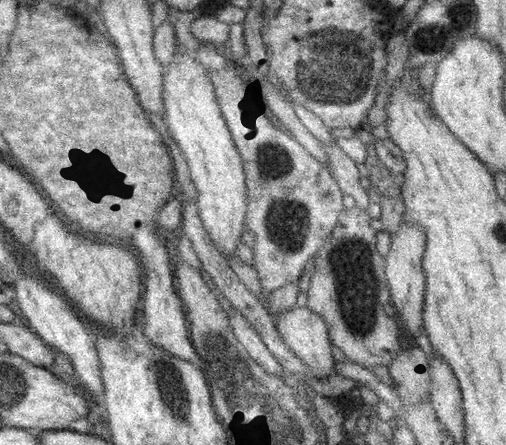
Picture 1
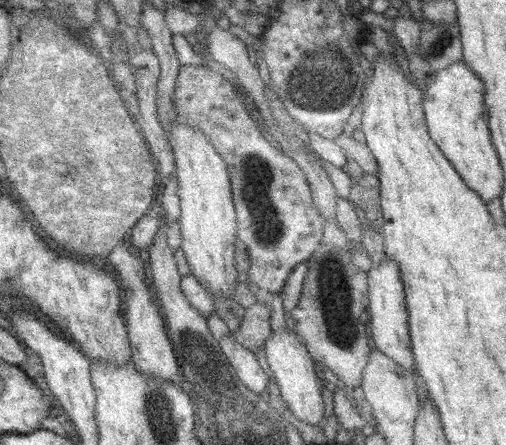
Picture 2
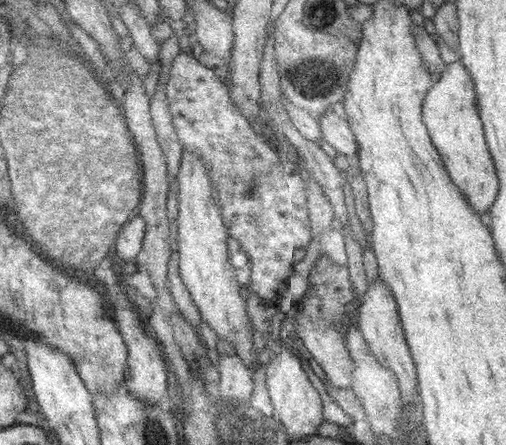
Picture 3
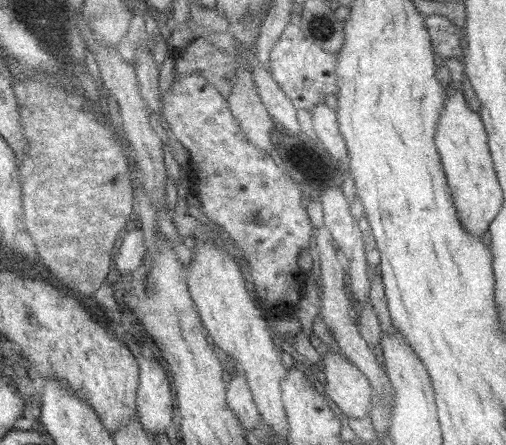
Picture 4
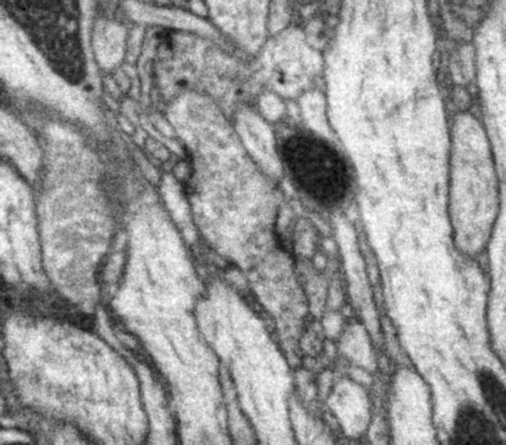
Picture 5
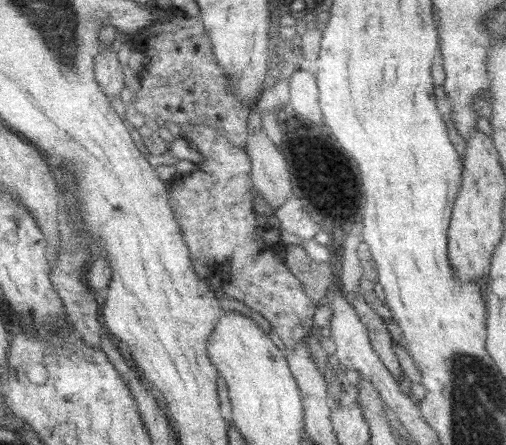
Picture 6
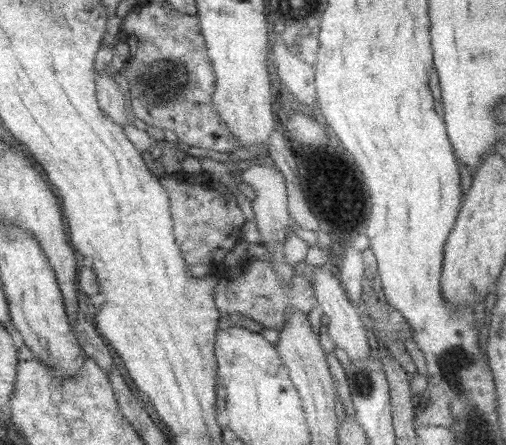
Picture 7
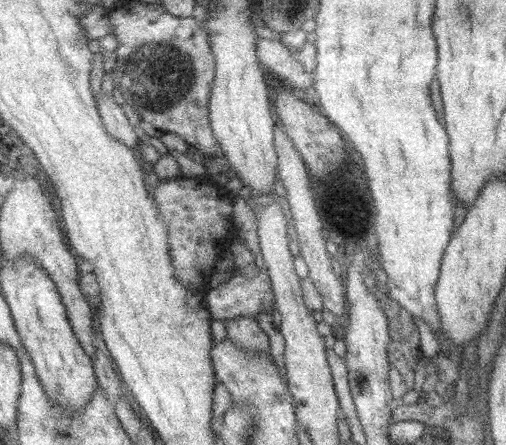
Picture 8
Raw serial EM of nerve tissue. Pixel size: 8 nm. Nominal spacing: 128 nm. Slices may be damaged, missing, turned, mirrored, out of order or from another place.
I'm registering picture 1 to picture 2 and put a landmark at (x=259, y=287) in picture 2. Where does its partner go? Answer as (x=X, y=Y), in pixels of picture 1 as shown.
(x=275, y=281)

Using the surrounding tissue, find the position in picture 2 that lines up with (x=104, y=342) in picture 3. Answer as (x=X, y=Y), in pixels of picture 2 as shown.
(x=112, y=347)

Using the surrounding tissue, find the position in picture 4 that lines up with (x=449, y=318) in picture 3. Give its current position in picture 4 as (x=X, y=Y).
(x=458, y=325)

